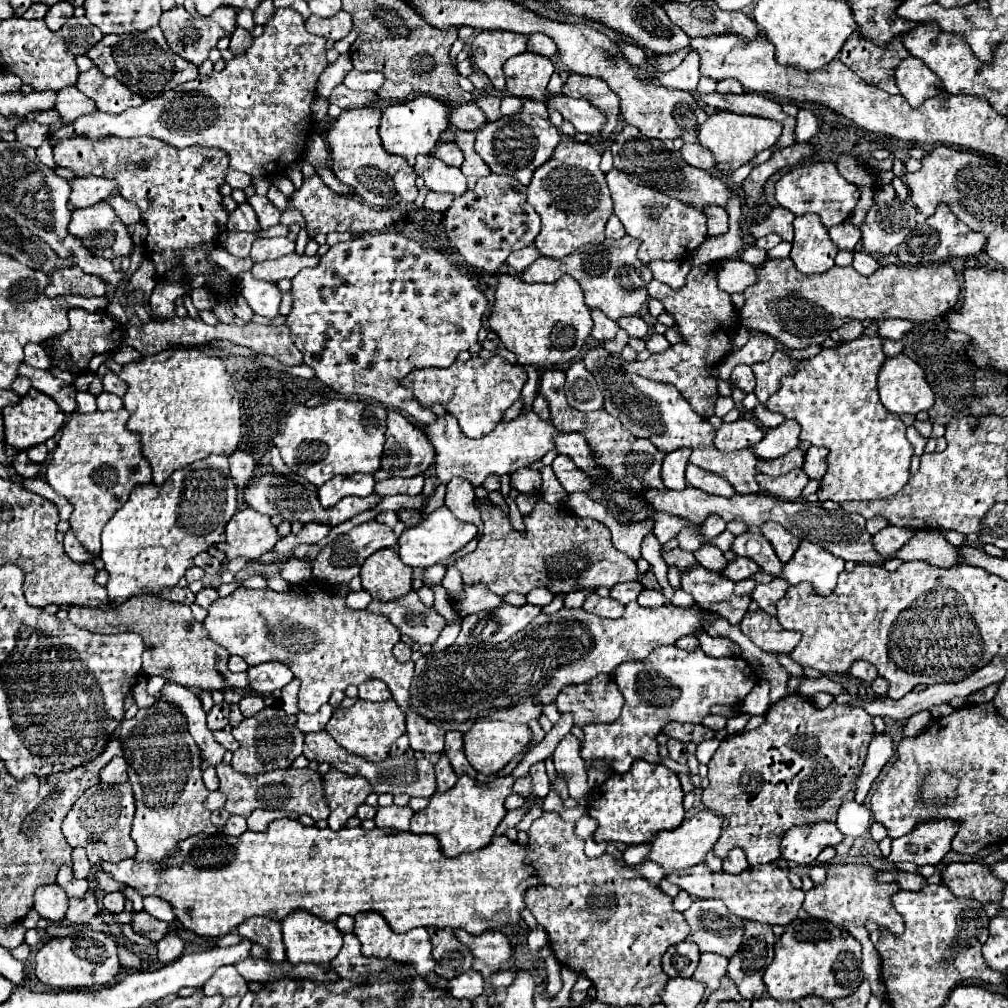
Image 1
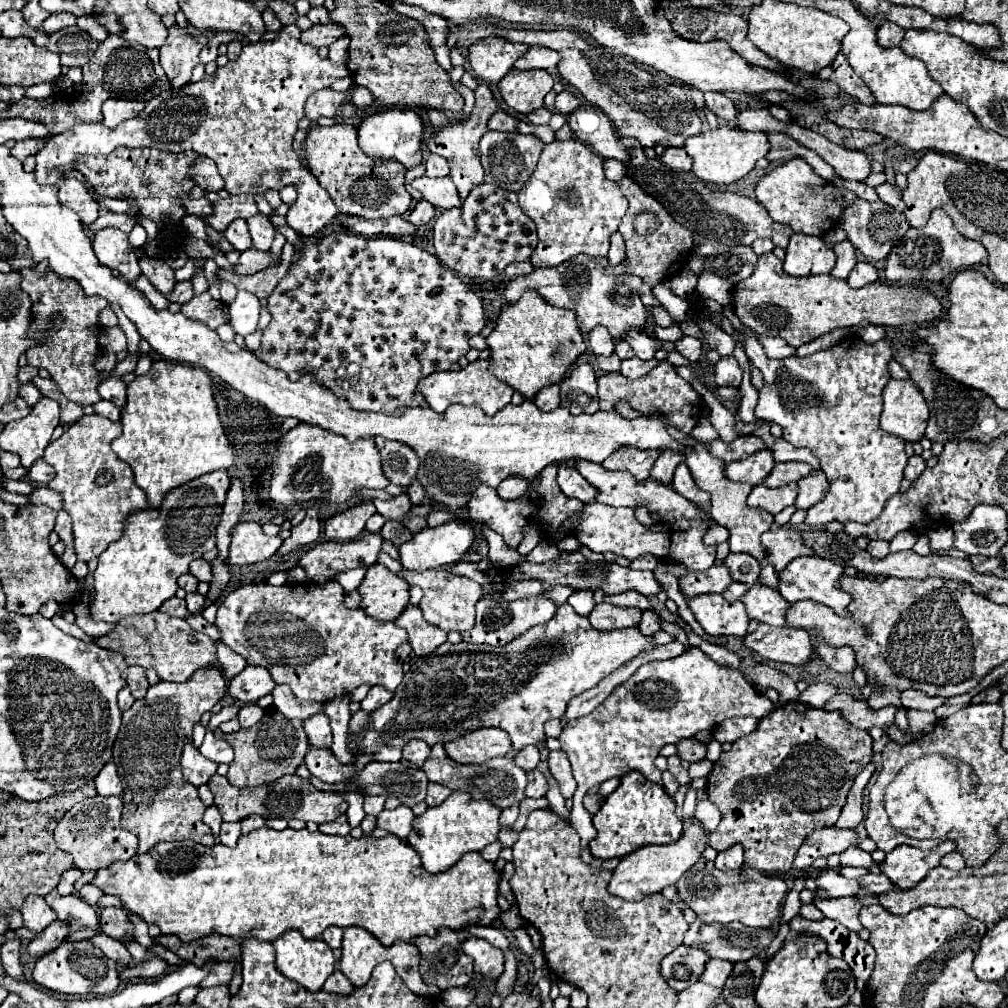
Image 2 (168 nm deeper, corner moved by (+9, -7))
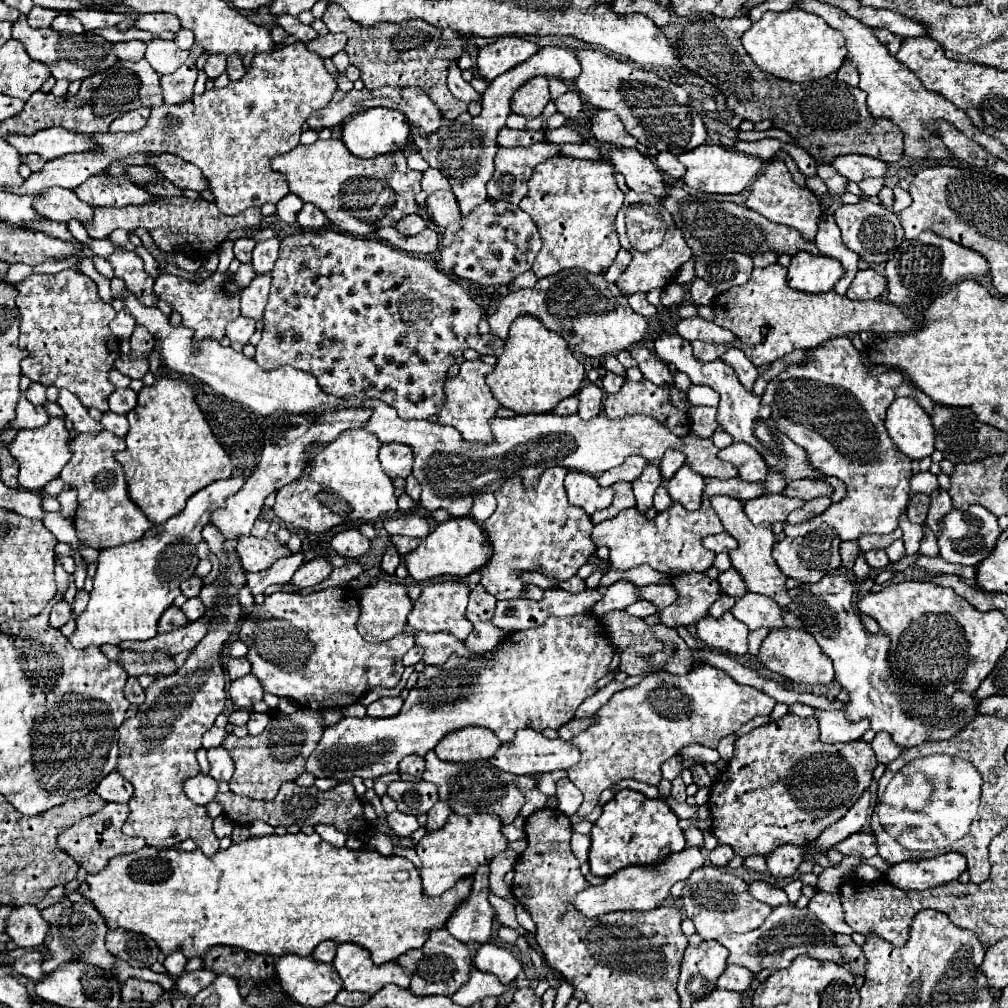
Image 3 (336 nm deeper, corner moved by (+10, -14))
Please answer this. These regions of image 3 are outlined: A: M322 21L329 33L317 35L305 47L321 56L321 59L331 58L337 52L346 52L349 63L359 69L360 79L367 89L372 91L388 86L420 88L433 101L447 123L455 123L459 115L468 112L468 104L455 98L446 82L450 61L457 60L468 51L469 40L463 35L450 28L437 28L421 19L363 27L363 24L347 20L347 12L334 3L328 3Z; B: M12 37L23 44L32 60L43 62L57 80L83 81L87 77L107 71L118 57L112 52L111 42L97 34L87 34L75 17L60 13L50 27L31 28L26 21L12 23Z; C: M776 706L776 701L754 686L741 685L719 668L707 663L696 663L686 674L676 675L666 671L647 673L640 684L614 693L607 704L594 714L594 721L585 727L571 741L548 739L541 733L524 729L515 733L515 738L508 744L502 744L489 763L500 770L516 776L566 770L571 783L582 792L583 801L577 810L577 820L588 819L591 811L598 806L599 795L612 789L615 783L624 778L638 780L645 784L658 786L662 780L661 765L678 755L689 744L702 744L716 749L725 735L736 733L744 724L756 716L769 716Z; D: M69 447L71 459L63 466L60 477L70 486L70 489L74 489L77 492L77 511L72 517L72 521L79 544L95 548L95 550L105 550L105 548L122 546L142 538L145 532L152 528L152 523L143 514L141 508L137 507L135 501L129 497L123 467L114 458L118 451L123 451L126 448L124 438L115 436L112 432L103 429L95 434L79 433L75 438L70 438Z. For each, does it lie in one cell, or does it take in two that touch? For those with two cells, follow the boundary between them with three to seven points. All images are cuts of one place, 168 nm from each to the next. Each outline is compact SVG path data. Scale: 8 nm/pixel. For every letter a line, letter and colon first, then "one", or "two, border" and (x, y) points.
A: two, border (329, 33), (341, 32), (346, 37), (344, 50)
B: two, border (49, 27), (53, 27), (58, 31), (74, 33), (84, 31)
C: two, border (570, 741), (578, 750), (579, 758), (576, 763), (566, 770)
D: one

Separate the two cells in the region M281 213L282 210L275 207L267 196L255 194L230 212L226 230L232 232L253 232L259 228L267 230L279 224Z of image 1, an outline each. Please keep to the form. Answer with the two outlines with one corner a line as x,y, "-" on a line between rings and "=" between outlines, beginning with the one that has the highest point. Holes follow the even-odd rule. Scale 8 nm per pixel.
255,194
249,197
246,202
255,210
261,229
267,230
279,224
282,210
275,207
275,204
267,196
=
248,202
239,204
233,212
230,212
226,225
226,230
232,232
253,232
259,228
255,210

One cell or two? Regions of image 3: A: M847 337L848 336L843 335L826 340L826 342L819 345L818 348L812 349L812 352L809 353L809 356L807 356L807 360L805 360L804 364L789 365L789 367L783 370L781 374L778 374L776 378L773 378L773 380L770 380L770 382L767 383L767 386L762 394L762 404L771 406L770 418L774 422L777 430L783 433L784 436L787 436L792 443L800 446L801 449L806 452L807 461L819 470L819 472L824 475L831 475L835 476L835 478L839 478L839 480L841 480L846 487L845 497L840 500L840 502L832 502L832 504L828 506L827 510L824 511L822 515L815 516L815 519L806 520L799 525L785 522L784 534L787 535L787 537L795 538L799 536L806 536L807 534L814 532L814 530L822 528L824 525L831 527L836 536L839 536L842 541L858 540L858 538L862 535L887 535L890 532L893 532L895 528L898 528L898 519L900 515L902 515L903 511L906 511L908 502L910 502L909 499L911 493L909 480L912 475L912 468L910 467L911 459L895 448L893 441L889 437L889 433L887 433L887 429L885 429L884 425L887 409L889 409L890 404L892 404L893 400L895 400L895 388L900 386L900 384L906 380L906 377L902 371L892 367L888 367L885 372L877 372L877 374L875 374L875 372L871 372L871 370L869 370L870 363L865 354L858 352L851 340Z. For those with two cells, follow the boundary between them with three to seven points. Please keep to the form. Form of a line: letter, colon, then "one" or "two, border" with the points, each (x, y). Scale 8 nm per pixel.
A: one

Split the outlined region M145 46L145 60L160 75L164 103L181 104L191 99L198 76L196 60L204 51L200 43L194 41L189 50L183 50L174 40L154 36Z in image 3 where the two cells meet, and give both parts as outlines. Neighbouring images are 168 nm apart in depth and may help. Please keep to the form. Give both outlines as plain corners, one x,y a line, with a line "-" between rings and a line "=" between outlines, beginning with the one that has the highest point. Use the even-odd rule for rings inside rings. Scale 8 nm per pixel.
154,36
145,42
144,58
159,75
168,75
182,67
190,57
188,50
177,47
174,40
164,40
=
194,41
188,50
190,57
186,63
183,63
182,67
177,68
177,71
171,74
160,75
164,103
181,104
194,96
194,85
198,76
196,60
203,54
203,51
200,43

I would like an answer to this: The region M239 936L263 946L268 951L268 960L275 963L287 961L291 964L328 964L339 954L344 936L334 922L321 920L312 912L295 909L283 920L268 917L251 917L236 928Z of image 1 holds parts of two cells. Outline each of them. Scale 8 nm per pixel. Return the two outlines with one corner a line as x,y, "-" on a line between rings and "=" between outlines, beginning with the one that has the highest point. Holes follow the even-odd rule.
295,909
280,921
282,940
287,961
291,964
310,963
328,964
339,954
344,942
344,936
334,922
321,920
312,912
=
251,917
241,923
240,926
237,926
236,930
239,932
239,936
241,936
241,938
251,940
251,942
256,942
257,944
263,946
263,948
266,948
268,951
268,960
275,963
281,963
286,960
280,921
268,917

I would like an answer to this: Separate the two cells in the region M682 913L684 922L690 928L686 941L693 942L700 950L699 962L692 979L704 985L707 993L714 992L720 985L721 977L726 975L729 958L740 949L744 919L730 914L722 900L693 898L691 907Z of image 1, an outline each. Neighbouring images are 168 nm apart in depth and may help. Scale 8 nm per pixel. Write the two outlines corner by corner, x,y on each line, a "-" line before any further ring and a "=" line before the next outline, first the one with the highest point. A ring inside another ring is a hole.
693,898
691,907
682,913
684,922
686,922
690,928
686,941
693,942
694,945
697,945
700,953
719,954
729,959
740,949
744,919
730,914
722,900
=
700,953
699,962
692,979
706,987
707,993
714,992
720,985
721,977
726,975
729,959
713,953

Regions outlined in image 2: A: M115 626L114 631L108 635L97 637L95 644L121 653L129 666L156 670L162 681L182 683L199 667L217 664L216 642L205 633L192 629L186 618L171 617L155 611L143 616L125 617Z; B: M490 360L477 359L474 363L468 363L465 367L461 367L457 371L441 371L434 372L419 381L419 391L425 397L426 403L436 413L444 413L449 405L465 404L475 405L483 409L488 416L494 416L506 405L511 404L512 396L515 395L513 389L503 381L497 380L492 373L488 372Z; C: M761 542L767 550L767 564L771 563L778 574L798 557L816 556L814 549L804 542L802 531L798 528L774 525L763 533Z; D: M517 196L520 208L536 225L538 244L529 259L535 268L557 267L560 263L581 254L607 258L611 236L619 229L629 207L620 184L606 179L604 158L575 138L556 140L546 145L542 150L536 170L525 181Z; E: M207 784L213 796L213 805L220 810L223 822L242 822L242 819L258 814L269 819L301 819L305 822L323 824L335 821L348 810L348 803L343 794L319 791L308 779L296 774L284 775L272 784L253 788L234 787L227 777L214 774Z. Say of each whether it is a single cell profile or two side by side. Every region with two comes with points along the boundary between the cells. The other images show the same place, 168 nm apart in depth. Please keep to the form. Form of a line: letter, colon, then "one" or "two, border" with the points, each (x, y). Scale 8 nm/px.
A: one
B: one
C: one
D: one
E: one

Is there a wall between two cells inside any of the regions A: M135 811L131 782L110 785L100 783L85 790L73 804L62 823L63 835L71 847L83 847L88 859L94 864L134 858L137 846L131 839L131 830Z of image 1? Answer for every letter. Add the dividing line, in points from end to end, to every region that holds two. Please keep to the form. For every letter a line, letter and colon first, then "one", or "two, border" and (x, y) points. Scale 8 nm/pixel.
A: one

